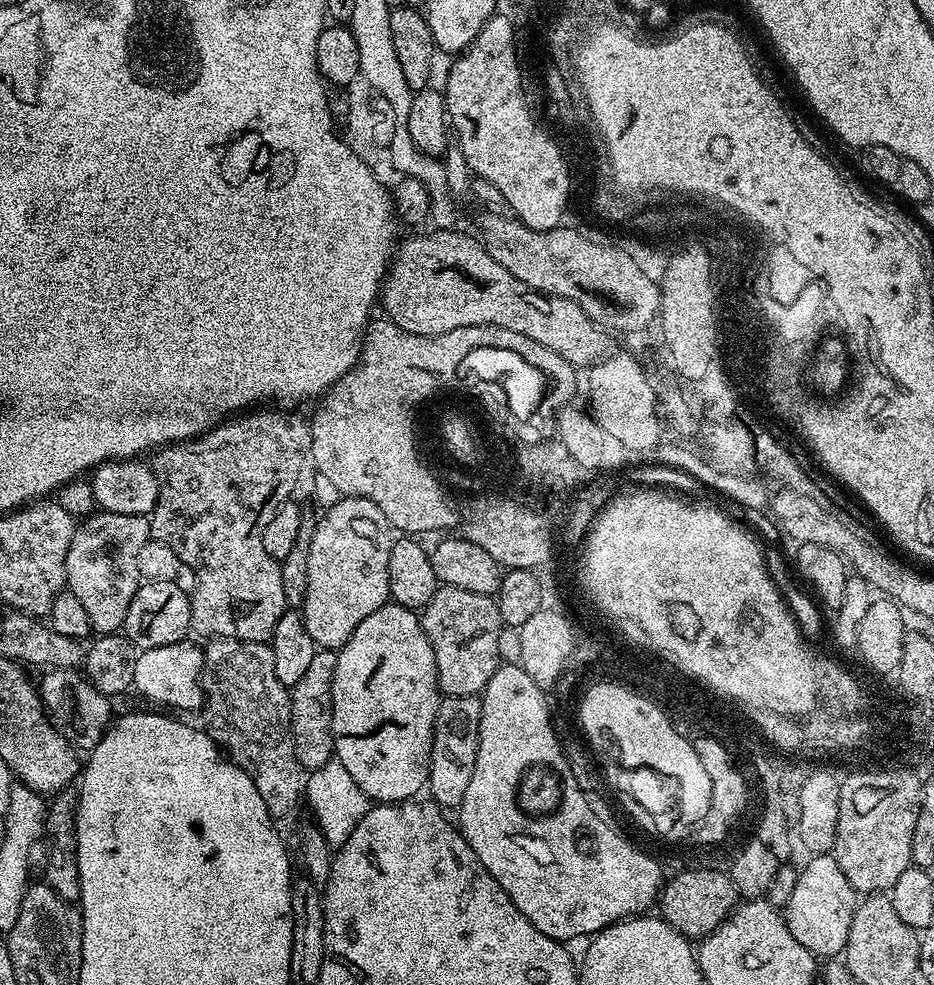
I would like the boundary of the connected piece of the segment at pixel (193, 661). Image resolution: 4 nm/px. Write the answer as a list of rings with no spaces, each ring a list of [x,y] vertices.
[[[185,638],[170,646],[143,649],[134,662],[135,691],[140,691],[148,700],[156,704],[165,704],[165,709],[196,708],[203,709],[204,694],[204,648],[191,644],[191,639]]]

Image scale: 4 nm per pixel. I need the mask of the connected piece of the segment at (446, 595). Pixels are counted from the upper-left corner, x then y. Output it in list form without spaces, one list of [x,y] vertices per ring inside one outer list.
[[[440,586],[437,587],[434,598],[424,604],[419,618],[422,630],[426,638],[430,638],[430,646],[434,650],[436,677],[441,693],[444,696],[480,696],[502,663],[498,654],[498,634],[502,621],[495,599],[486,594],[474,594],[470,590]]]

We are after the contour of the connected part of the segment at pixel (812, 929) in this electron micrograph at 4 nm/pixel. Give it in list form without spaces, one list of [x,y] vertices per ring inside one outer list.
[[[816,854],[809,860],[812,861],[805,868],[799,869],[800,877],[798,882],[794,882],[794,894],[790,894],[790,902],[782,909],[782,915],[790,934],[794,934],[794,938],[798,938],[798,942],[802,942],[802,946],[806,946],[806,950],[810,950],[813,956],[836,958],[843,953],[846,946],[850,922],[854,918],[854,910],[858,903],[858,893],[850,886],[850,882],[846,882],[846,874],[842,874],[835,855]]]

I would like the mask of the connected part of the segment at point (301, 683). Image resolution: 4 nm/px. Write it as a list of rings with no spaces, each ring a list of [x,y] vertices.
[[[317,650],[310,667],[290,690],[292,698],[292,741],[296,743],[296,760],[301,769],[313,770],[322,767],[334,756],[332,738],[332,691],[334,690],[334,666],[336,652]]]

